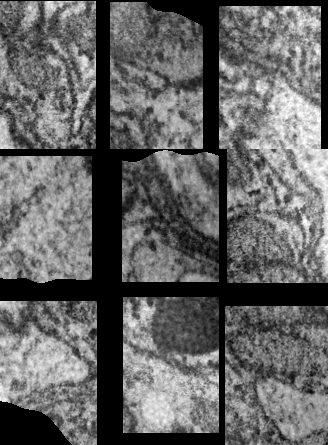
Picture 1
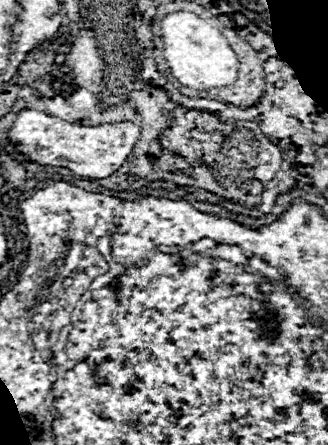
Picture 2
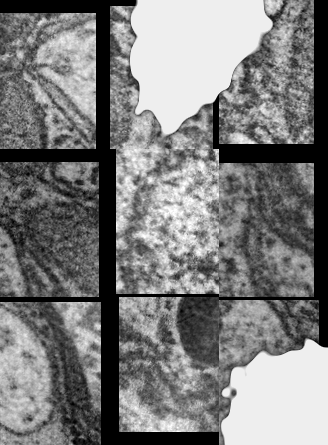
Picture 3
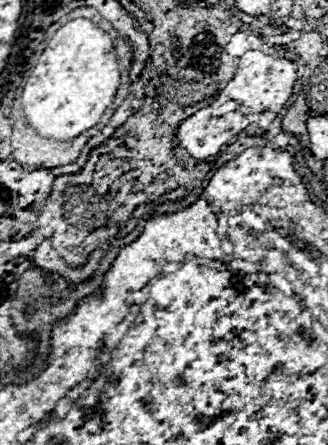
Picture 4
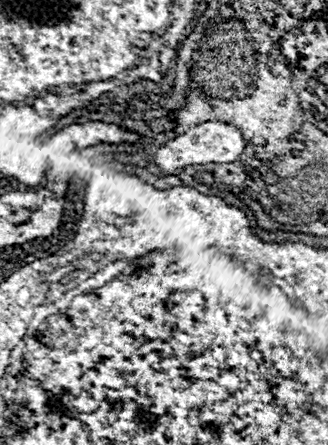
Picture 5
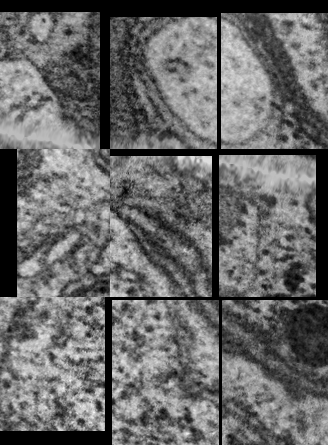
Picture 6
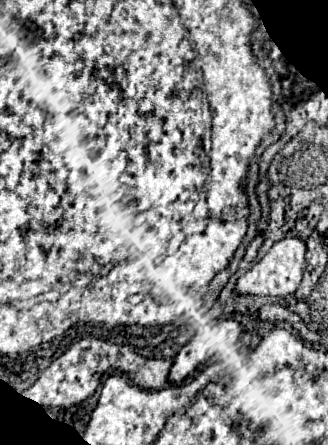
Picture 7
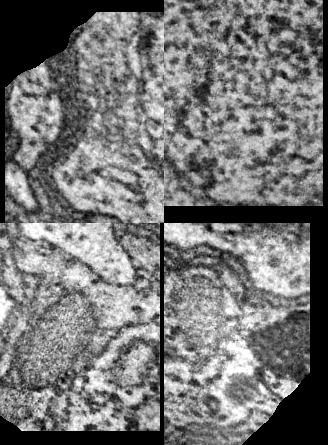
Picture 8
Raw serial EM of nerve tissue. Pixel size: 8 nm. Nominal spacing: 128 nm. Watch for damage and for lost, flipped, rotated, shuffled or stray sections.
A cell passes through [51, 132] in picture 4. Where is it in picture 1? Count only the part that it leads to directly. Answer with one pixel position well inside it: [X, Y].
[324, 159]

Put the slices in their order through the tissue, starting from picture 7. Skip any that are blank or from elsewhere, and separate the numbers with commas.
7, 5, 8, 2, 4, 6, 3, 1

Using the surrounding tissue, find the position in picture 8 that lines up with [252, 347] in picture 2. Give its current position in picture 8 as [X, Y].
[308, 110]

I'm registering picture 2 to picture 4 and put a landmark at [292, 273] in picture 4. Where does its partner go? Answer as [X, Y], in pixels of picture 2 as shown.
[65, 319]

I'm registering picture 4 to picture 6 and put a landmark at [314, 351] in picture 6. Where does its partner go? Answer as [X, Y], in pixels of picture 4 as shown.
[17, 368]

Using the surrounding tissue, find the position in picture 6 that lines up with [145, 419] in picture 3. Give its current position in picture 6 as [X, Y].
[252, 436]

